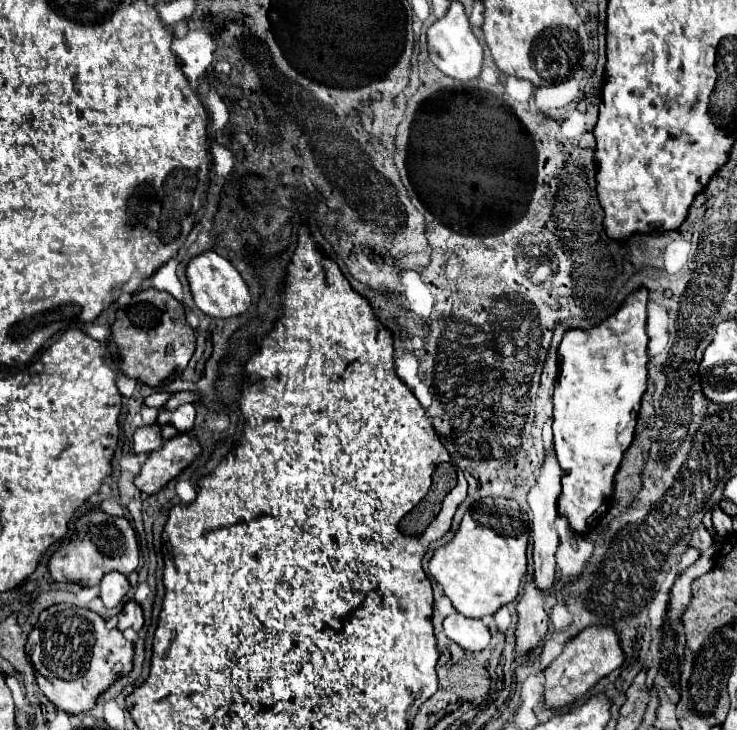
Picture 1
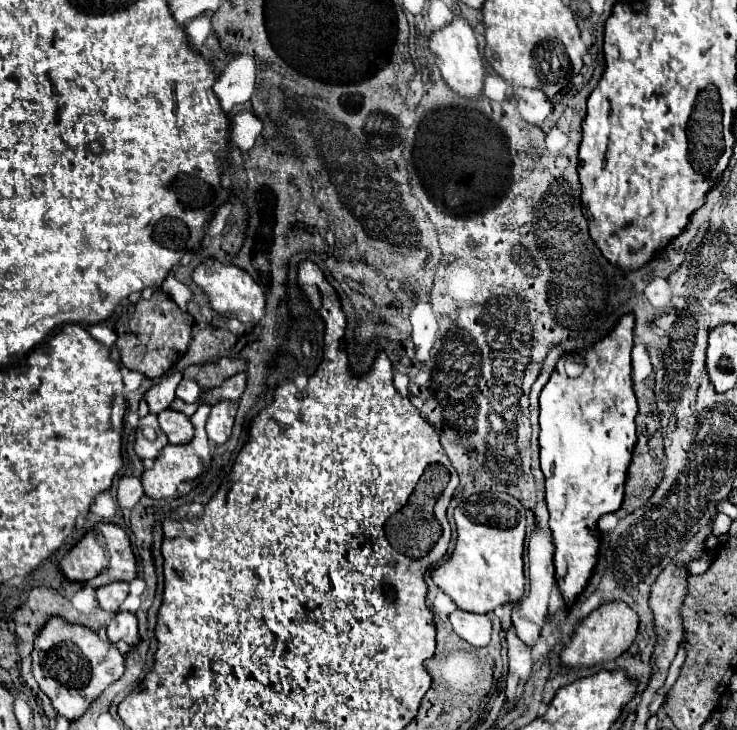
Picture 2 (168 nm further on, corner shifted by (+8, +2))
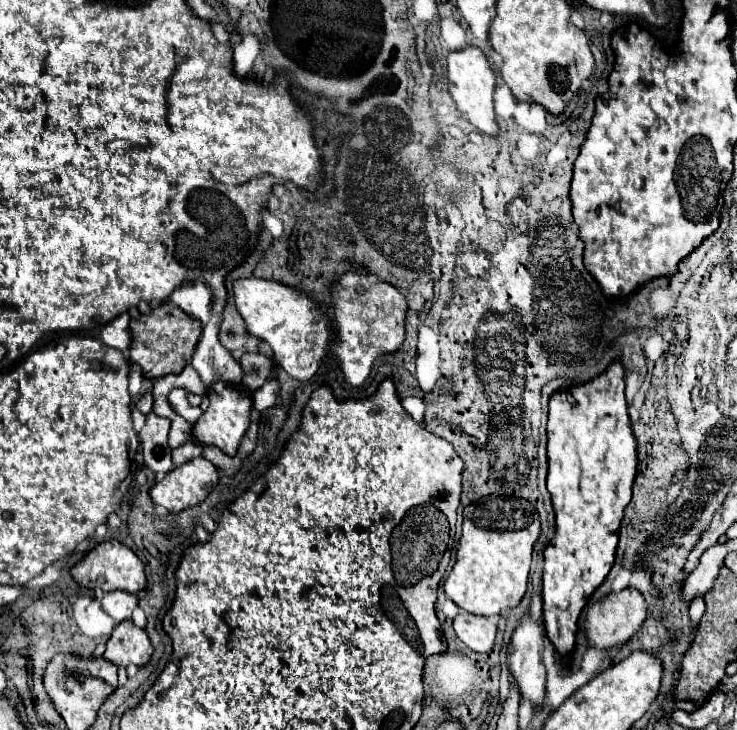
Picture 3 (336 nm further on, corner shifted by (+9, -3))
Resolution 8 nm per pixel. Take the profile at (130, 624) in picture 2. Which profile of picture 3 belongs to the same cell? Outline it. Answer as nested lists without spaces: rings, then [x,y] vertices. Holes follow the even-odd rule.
[[[121,621],[111,633],[103,657],[115,663],[117,667],[127,667],[129,663],[135,663],[137,667],[141,667],[149,661],[151,653],[153,653],[153,647],[149,643],[147,633],[135,627],[133,621]]]

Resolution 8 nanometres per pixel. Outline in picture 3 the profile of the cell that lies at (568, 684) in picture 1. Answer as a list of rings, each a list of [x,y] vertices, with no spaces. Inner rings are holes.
[[[623,589],[619,593],[603,597],[587,611],[587,619],[585,619],[587,645],[593,649],[613,649],[625,645],[641,629],[645,621],[645,613],[647,613],[647,603],[643,601],[641,593],[635,589]]]

